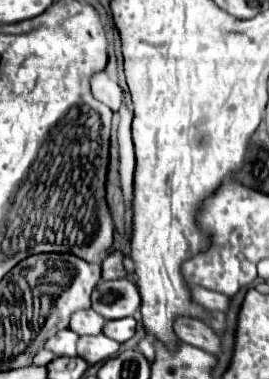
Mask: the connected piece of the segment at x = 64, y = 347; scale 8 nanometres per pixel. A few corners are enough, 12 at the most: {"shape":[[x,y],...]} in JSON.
{"shape":[[70,329],[46,341],[54,355],[76,357],[78,335]]}

